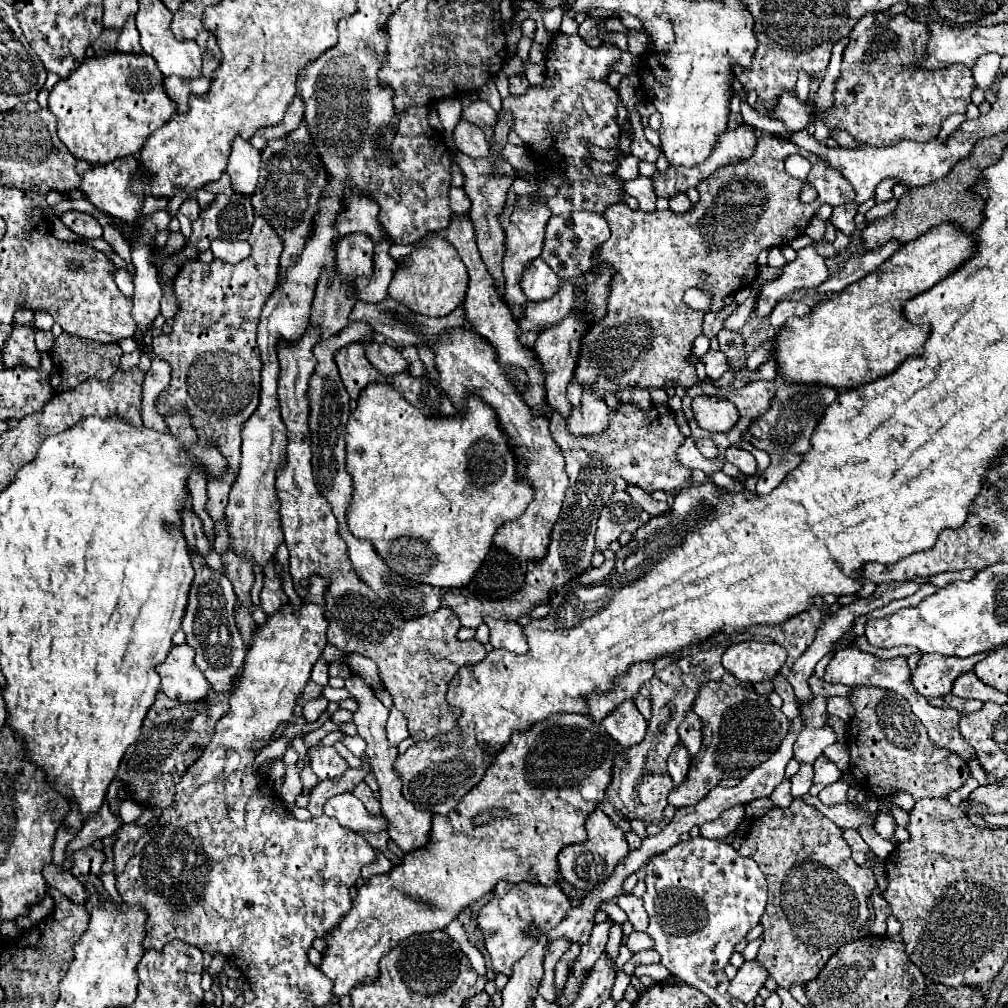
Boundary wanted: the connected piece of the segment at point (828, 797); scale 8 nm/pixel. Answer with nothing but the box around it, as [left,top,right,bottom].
[818,778,852,806]

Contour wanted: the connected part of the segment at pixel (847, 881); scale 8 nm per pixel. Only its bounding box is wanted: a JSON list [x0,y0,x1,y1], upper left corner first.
[738,798,876,988]

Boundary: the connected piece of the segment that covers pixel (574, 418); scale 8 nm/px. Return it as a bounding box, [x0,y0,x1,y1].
[568,386,608,434]

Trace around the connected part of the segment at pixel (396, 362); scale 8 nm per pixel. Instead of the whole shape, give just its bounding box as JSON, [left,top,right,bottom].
[364,342,408,376]

